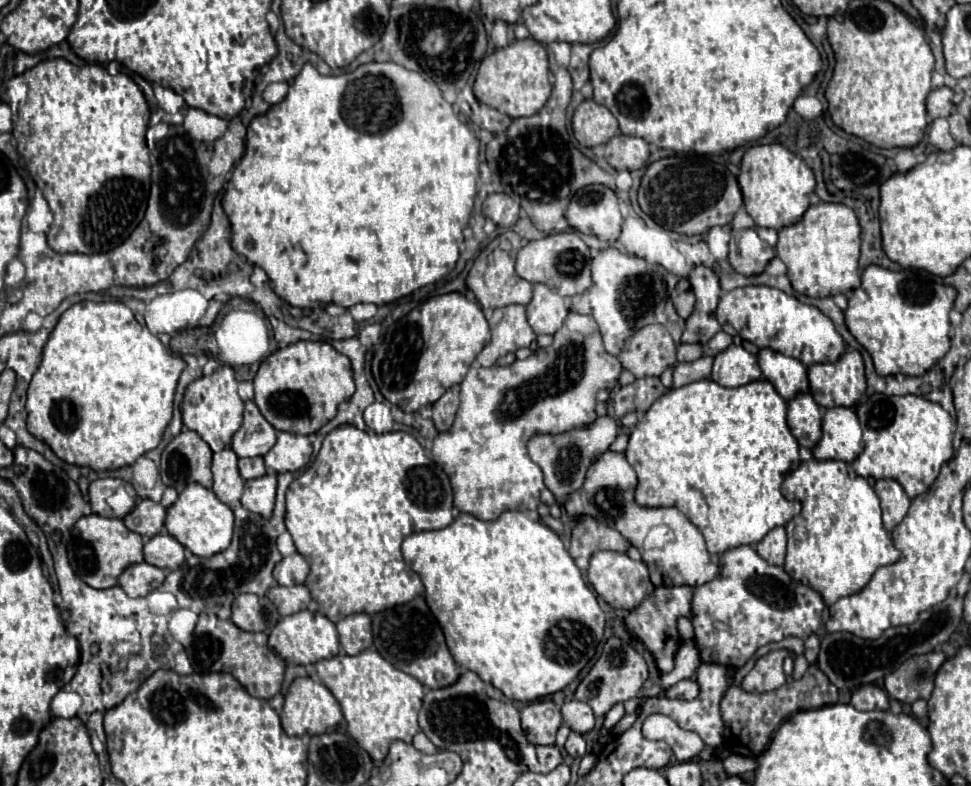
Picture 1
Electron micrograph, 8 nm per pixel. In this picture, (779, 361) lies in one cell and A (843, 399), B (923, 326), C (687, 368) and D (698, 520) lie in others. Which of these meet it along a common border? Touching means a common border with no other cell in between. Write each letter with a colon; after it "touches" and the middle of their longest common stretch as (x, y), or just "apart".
A: touches (808, 384)
B: apart
C: apart
D: touches (775, 389)

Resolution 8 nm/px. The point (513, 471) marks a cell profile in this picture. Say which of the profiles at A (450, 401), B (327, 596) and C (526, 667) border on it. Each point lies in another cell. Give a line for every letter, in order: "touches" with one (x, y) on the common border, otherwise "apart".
A: touches (455, 412)
B: touches (447, 475)
C: touches (482, 519)

